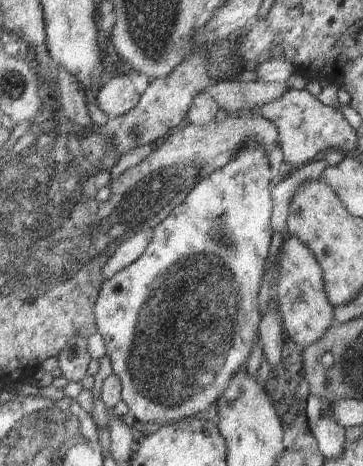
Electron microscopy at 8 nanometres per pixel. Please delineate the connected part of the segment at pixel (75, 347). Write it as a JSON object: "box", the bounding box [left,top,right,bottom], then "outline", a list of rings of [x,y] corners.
{"box":[58,337,93,382],"outline":[[[82,337],[73,338],[58,356],[63,376],[74,382],[82,380],[88,374],[91,358],[93,356],[89,351],[89,340]]]}

